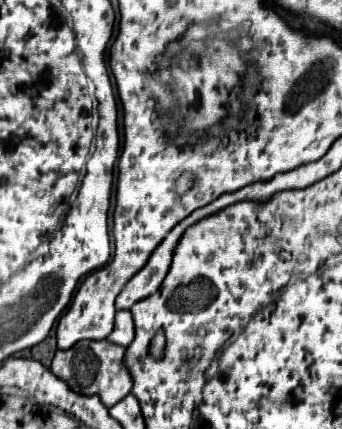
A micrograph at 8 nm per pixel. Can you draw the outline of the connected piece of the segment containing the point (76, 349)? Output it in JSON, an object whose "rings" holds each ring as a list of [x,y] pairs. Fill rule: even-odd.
{"rings":[[[101,339],[101,341],[79,341],[71,349],[55,353],[51,371],[57,377],[65,379],[75,393],[99,395],[103,405],[111,407],[117,401],[121,401],[125,395],[129,395],[129,391],[133,387],[133,377],[131,377],[129,369],[125,367],[123,359],[125,359],[125,347],[113,345],[107,339]]]}

